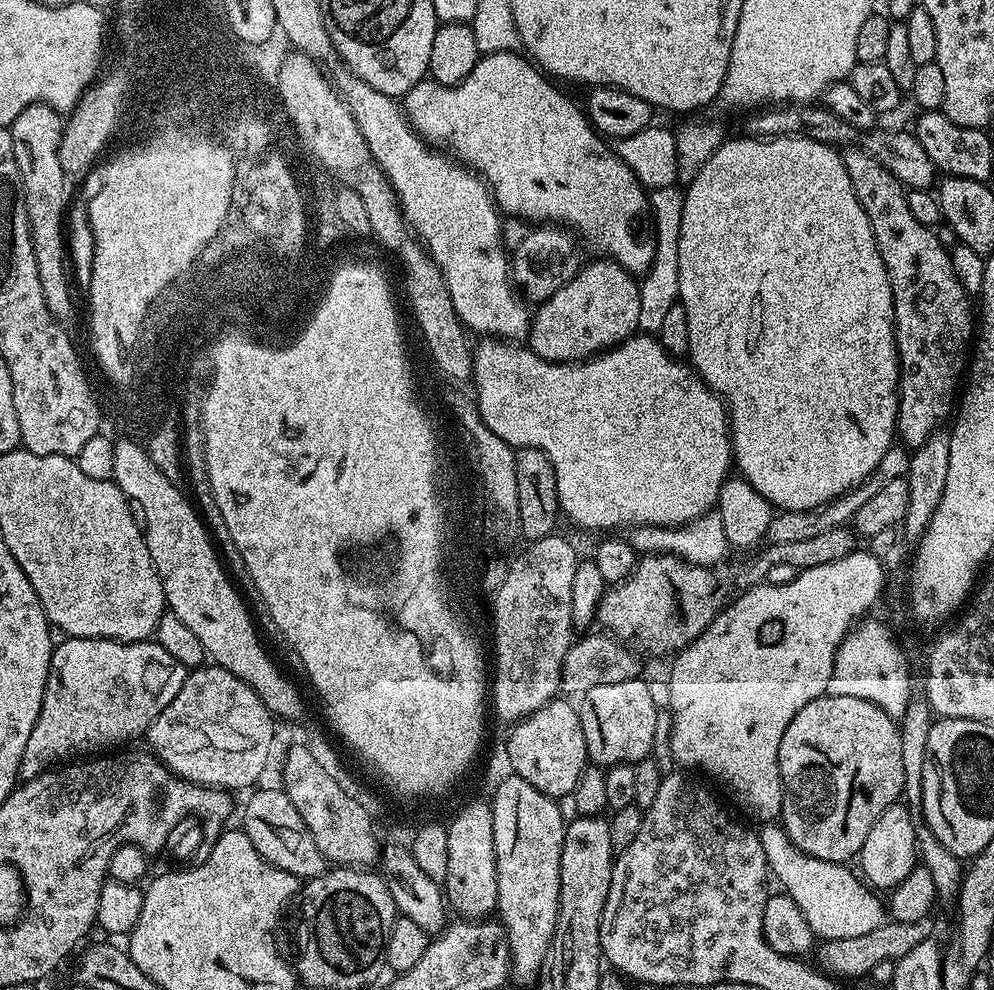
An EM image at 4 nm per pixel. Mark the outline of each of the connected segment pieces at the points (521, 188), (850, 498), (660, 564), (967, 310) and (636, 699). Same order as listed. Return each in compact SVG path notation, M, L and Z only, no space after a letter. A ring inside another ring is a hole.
M519 51L489 52L481 55L479 62L474 66L474 70L470 70L470 74L466 74L466 78L461 84L455 86L451 84L437 84L431 78L421 80L420 83L410 89L407 96L403 97L402 111L408 117L409 124L416 129L417 134L425 142L440 150L448 150L448 147L452 147L450 149L451 155L459 163L467 166L471 171L482 177L484 183L488 186L489 192L492 194L493 200L496 201L497 209L505 217L517 216L527 222L551 222L556 226L567 226L585 245L588 243L596 251L596 254L599 254L601 257L615 260L627 272L633 274L646 273L654 262L656 237L651 231L636 232L636 219L643 214L644 210L646 212L646 209L649 207L649 193L646 191L644 185L641 184L638 177L636 177L635 170L622 157L618 156L605 143L600 133L592 127L585 109L583 107L578 108L570 97L559 92L555 88L555 86L557 87L555 83L552 83L553 85L548 83L552 82L549 82L545 73L531 59L521 55Z
M893 446L890 450L886 450L886 454L882 454L882 458L878 461L878 466L874 466L871 474L864 478L862 482L858 482L858 486L854 486L848 490L846 494L842 494L822 506L814 506L810 510L794 510L793 512L777 511L773 515L770 526L768 527L767 543L781 544L782 542L798 542L799 540L817 536L817 534L823 534L826 530L845 527L849 521L856 517L858 510L862 510L863 504L868 499L874 498L874 494L878 494L878 490L882 490L882 486L886 486L886 482L894 482L894 478L907 477L909 470L909 453L903 447Z
M641 555L636 562L636 568L629 574L627 580L611 585L600 599L596 611L596 620L605 633L619 640L621 645L635 650L637 653L649 652L652 656L668 656L681 652L698 634L702 634L710 626L726 603L724 592L716 588L715 571L711 567L700 567L684 563L676 556Z
M863 146L845 147L842 155L850 182L858 194L858 202L862 202L866 218L870 218L870 230L874 230L874 242L890 278L896 319L896 352L900 356L900 410L896 413L896 430L899 439L904 439L903 443L915 450L943 425L940 423L948 415L953 415L958 389L966 372L966 361L970 356L970 345L974 340L974 304L968 301L971 300L970 294L954 274L949 249L938 242L933 229L922 226L922 222L910 214L908 192L898 178L894 178L894 174L890 174L890 170L886 170L886 166L874 159Z
M637 678L626 682L606 682L594 686L594 690L583 693L579 701L578 711L582 722L582 734L586 738L588 759L593 765L605 770L613 768L616 764L637 765L640 761L653 755L652 747L656 744L656 715L658 709L650 698L648 680Z

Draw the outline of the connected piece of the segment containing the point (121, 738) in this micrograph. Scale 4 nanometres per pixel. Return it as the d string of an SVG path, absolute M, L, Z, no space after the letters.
M68 637L64 644L56 647L52 651L51 666L48 671L46 690L43 694L43 706L39 711L38 722L35 723L34 730L31 731L30 739L26 742L25 753L22 754L22 762L19 763L19 772L21 779L29 780L36 777L38 773L45 772L51 767L55 767L59 762L66 762L77 756L87 755L90 750L102 752L110 750L112 746L124 744L127 740L132 740L135 736L143 737L147 733L148 727L156 718L170 705L171 699L182 688L186 675L186 670L182 666L182 662L178 662L178 658L174 658L174 654L166 654L166 650L162 650L162 646L153 642L151 639L139 640L133 644L123 644L120 640L110 639L78 639L76 637Z

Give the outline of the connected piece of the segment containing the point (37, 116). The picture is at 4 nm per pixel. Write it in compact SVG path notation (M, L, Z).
M31 104L14 118L10 125L14 142L14 162L18 162L20 186L24 189L26 214L34 246L34 258L38 262L38 278L42 282L42 294L46 298L46 306L52 315L65 318L72 312L72 292L68 289L68 268L64 265L64 211L68 208L68 185L70 180L64 175L58 160L59 143L64 132L65 117L49 106L49 104Z

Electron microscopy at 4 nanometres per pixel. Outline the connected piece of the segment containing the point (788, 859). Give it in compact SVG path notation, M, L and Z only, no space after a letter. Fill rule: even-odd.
M768 822L761 828L764 829L759 829L758 835L771 875L780 879L779 887L798 904L798 909L802 910L816 938L821 941L858 938L861 934L870 934L870 930L878 930L878 926L885 924L885 905L855 871L851 872L851 867L822 862L822 858L814 858L798 850L779 823Z

